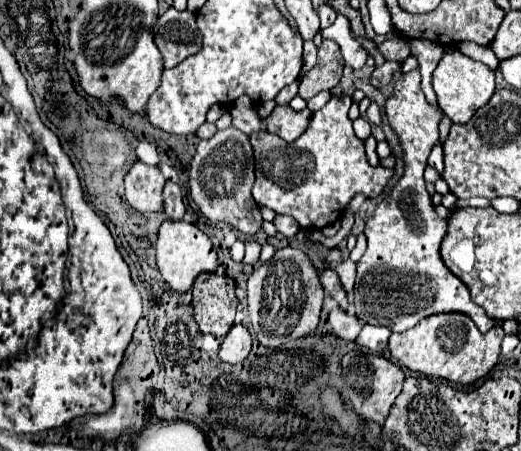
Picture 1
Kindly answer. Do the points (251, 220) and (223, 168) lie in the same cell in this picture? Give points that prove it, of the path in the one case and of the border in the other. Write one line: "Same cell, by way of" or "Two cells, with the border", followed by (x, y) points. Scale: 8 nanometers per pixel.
Same cell, by way of (239, 194)

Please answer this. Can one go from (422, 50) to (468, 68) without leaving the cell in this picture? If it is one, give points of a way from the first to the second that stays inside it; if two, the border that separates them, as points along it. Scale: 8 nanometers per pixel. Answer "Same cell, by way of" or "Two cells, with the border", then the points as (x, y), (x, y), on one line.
Two cells, with the border (437, 106), (437, 97), (433, 88), (433, 72), (442, 60), (445, 52), (449, 50)

